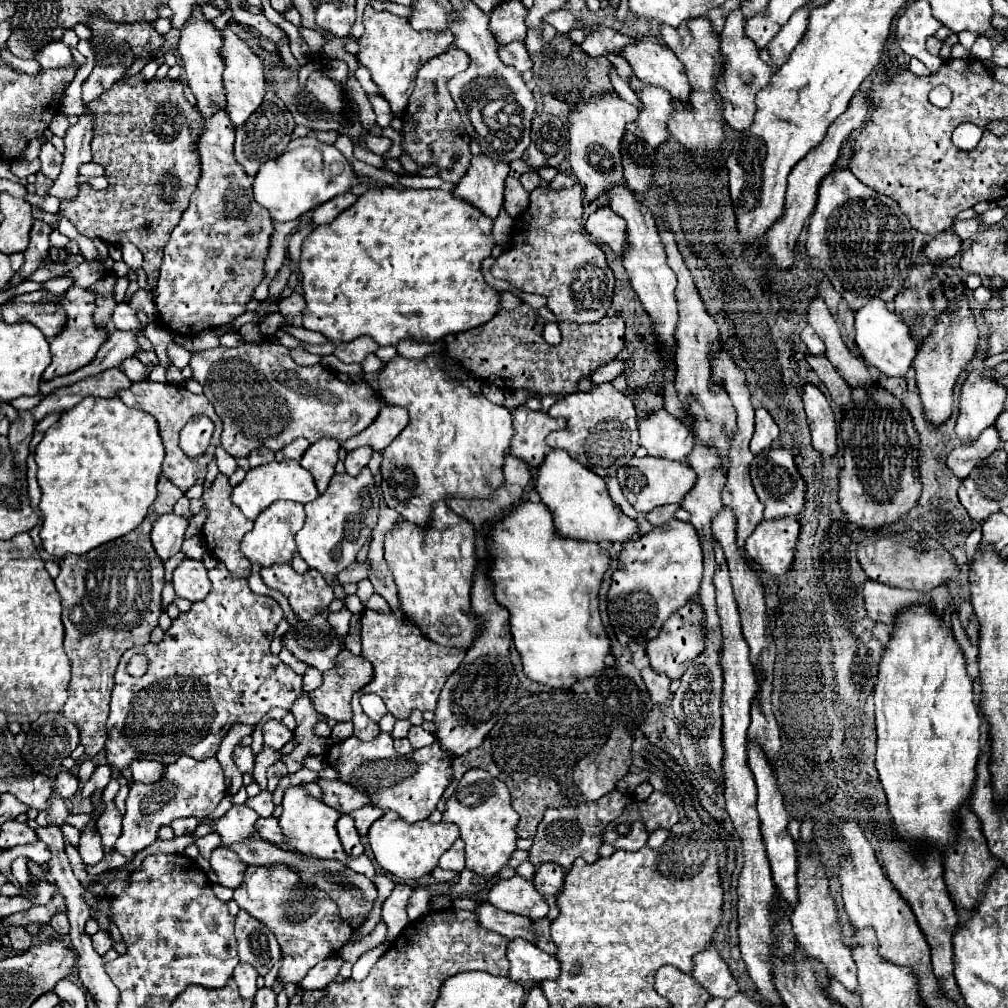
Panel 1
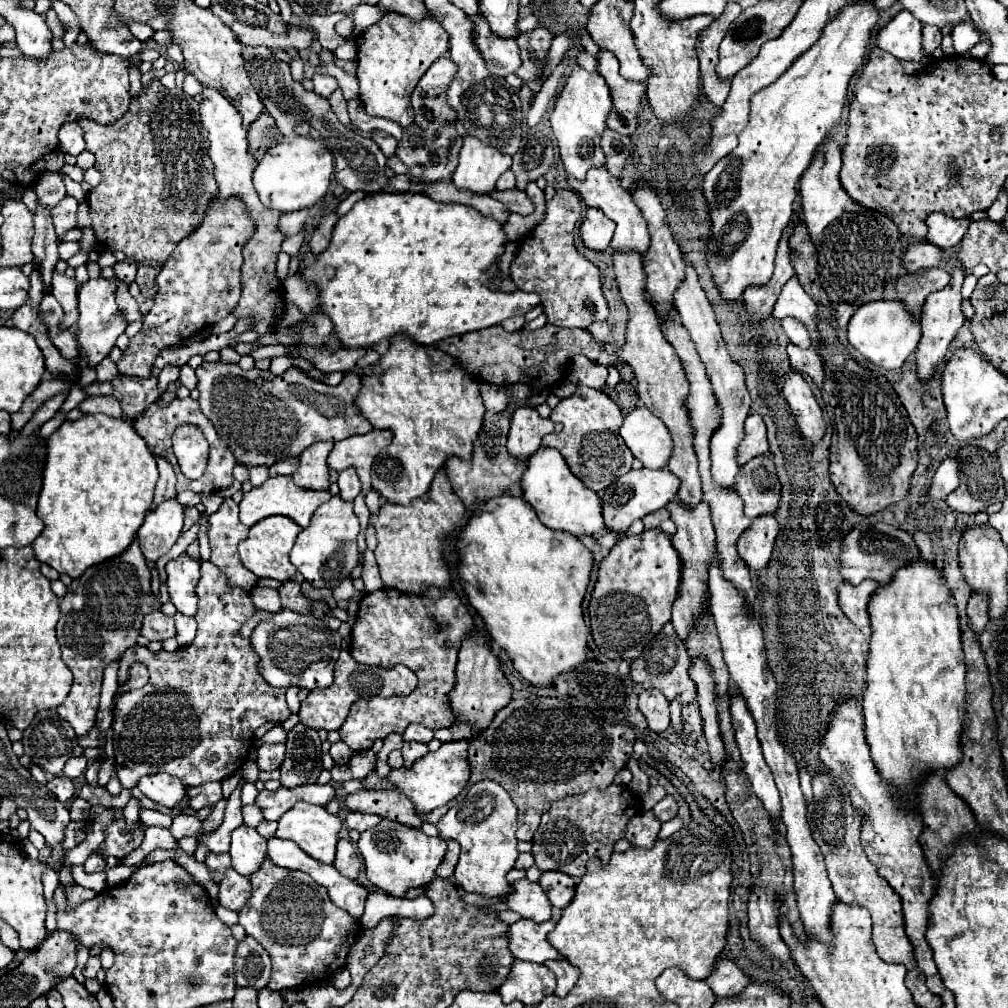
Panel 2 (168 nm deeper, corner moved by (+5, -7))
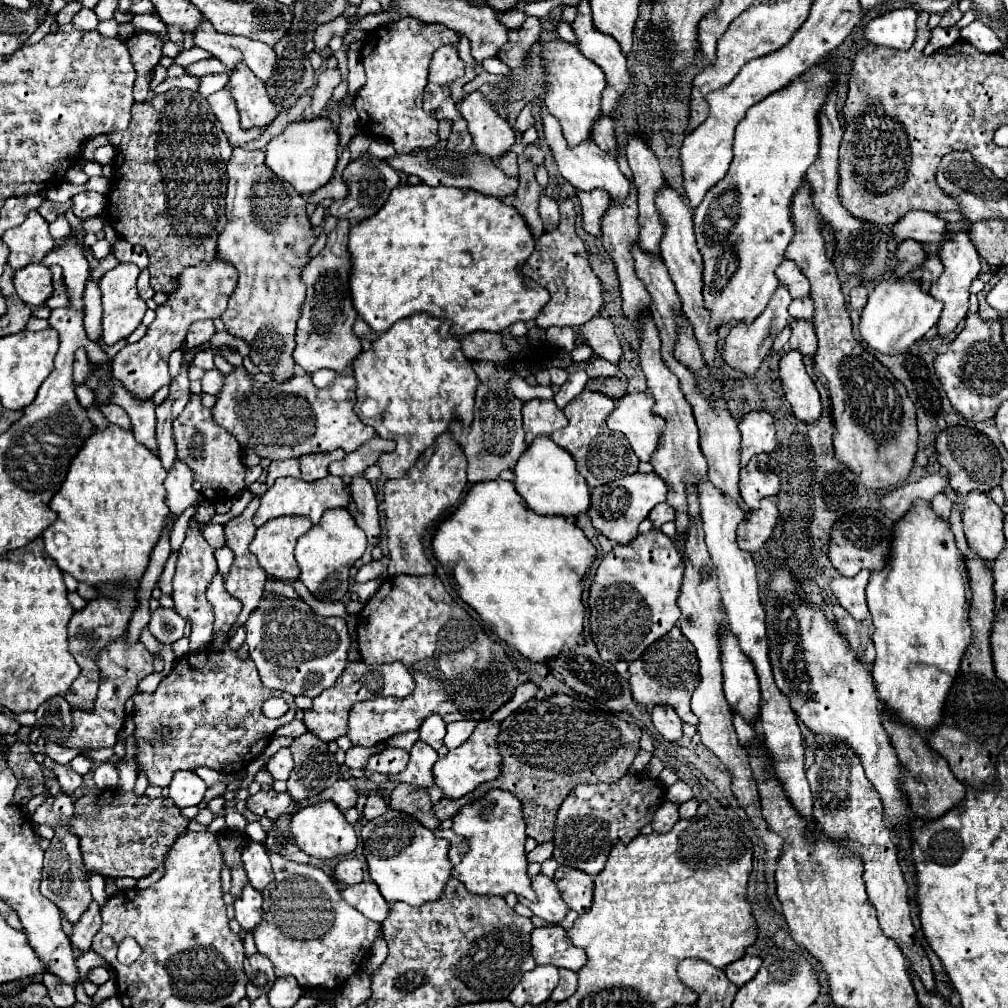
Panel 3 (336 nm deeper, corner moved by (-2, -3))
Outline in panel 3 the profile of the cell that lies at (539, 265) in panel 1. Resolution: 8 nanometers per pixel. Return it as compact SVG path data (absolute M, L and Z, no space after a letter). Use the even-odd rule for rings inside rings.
M570 200L560 202L560 226L554 232L546 232L536 240L532 256L526 260L522 272L550 292L552 304L546 304L536 316L536 326L546 330L550 326L578 328L592 320L602 308L602 288L598 276L592 272L582 240L574 232L576 212Z

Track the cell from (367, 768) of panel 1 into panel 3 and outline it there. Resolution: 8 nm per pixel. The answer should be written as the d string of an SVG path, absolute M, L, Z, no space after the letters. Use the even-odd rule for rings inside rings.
M482 720L482 722L478 722L472 736L464 744L450 750L446 758L436 762L436 766L434 766L436 786L440 786L444 790L446 798L452 798L452 800L462 798L464 794L476 790L480 784L498 778L498 774L502 772L502 754L498 750L498 734L500 734L498 722Z

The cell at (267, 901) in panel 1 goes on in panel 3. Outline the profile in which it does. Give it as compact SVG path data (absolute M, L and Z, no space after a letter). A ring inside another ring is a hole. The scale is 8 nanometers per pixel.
M270 854L270 862L276 880L268 884L268 888L262 892L264 916L268 920L260 922L254 932L258 952L274 964L276 976L292 974L302 988L320 986L324 990L338 990L350 976L362 970L362 962L372 950L374 940L380 936L382 924L368 920L364 914L360 914L356 908L344 902L334 880L324 870L310 864L292 864L290 860L284 860L280 854Z

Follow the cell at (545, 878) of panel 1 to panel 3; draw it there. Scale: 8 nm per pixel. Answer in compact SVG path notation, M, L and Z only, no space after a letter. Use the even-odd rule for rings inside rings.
M560 866L554 874L554 882L568 908L576 910L578 914L588 912L594 898L594 876L580 872L578 868Z

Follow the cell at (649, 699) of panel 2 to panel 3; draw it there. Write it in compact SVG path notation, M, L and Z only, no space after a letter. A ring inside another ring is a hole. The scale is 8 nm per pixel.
M652 708L652 722L664 740L676 742L682 738L682 720L676 716L676 712L672 712L672 708Z

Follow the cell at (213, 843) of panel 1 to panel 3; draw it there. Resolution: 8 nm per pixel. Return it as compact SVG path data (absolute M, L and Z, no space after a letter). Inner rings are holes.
M240 866L240 868L234 868L232 870L232 888L230 892L234 896L240 896L242 894L242 888L248 884L248 876L246 876L246 870Z

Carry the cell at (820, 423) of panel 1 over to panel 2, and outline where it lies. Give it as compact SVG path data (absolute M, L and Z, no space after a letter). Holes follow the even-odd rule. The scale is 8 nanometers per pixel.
M793 372L789 374L783 394L787 404L791 406L791 412L797 420L797 426L801 434L811 442L817 444L825 436L825 420L823 420L823 410L819 408L809 384L801 378L801 374Z

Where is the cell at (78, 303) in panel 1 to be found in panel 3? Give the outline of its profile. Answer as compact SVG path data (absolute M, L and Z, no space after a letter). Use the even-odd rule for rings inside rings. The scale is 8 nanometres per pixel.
M118 264L114 270L106 272L100 280L100 290L102 290L102 340L104 344L114 344L122 338L128 338L142 322L148 306L146 302L138 296L136 290L136 280L138 280L140 268L136 264Z

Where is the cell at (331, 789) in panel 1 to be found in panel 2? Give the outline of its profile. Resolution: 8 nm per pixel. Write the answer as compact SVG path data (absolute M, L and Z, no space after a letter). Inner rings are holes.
M359 790L355 794L347 794L343 808L349 812L377 814L405 826L421 828L421 818L413 812L413 804L395 790Z

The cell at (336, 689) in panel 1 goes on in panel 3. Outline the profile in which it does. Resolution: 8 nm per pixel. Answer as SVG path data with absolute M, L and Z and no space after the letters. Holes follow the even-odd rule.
M348 662L346 670L342 672L340 680L328 690L324 690L320 696L314 698L314 704L310 710L304 712L304 724L306 728L316 734L322 742L332 742L348 732L348 712L350 708L366 698L376 696L408 696L414 690L414 680L410 672L404 668L404 664L392 662L392 664L364 664L364 662Z

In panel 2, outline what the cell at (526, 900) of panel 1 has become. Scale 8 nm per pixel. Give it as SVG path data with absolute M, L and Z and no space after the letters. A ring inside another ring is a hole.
M527 878L513 884L513 892L505 896L505 904L521 918L529 918L533 922L545 922L551 918L551 904L543 888L537 882L529 882Z

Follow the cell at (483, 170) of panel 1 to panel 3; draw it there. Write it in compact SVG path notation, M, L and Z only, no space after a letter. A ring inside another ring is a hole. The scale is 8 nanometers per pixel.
M474 90L464 96L460 112L468 124L474 146L480 154L498 160L500 154L508 152L516 140L512 126L500 116L494 106L482 96L480 90Z

